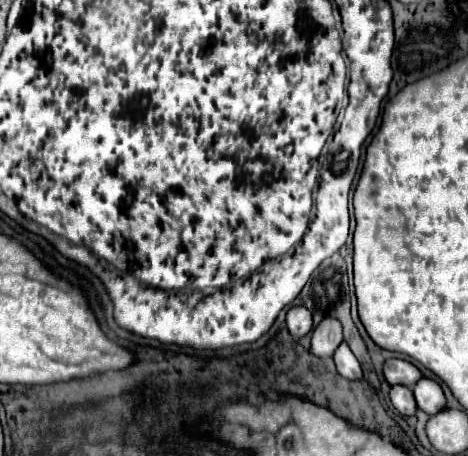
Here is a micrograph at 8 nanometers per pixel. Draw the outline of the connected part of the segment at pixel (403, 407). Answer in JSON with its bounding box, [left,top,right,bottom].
[390,386,416,416]

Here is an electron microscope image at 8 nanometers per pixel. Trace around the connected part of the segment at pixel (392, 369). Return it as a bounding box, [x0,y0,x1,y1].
[382,358,422,388]

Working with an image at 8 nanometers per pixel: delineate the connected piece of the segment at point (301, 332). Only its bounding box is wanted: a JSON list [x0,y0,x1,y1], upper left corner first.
[286,306,312,338]

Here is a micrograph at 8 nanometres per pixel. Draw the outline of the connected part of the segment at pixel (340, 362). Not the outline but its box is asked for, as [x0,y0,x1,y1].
[334,342,362,380]

